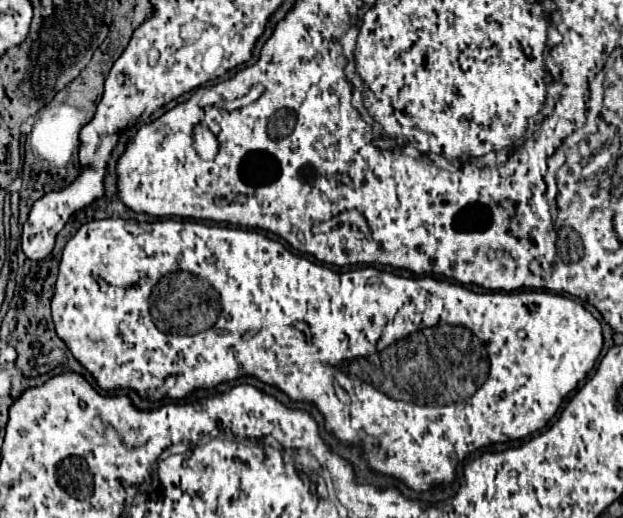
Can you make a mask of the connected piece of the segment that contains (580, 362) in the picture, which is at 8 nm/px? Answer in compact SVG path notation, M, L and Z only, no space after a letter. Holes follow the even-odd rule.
M174 218L156 219L149 223L148 221L146 221L146 223L136 223L136 221L124 221L124 219L102 219L102 221L90 221L90 223L82 225L82 227L78 229L78 233L66 243L66 247L64 247L64 251L62 251L60 273L58 273L58 279L56 279L56 289L54 289L54 296L51 301L51 312L54 325L56 325L56 335L64 341L66 349L74 355L74 359L96 379L96 385L98 385L100 389L104 389L104 391L134 389L136 393L144 393L144 391L156 393L156 391L164 385L164 381L166 381L168 377L174 377L176 383L174 383L170 389L166 389L166 397L170 397L170 399L184 399L184 397L192 395L194 389L212 389L212 387L216 387L216 385L220 385L220 383L230 383L230 381L240 379L240 377L244 377L244 375L252 375L252 377L256 377L256 379L262 381L262 383L268 383L268 385L278 387L282 393L288 395L290 401L312 403L312 405L322 413L326 431L332 433L340 443L344 443L344 445L348 445L348 447L354 447L360 429L362 429L366 435L380 439L380 449L386 453L386 459L384 459L384 461L376 461L376 465L370 465L370 467L372 467L374 471L378 471L378 473L382 473L382 475L388 475L388 477L394 477L394 479L402 481L406 487L410 487L410 489L414 489L414 491L418 491L418 493L424 493L424 491L430 491L430 489L438 489L438 487L450 485L450 483L456 479L456 467L458 467L458 463L460 463L466 455L470 455L470 453L474 453L474 451L478 451L478 449L482 449L482 447L488 447L488 445L492 445L492 443L508 443L508 441L524 439L524 437L528 437L528 435L532 435L532 433L544 429L544 427L548 425L548 421L556 415L556 411L560 409L562 401L576 389L576 385L578 385L580 381L586 379L588 371L594 367L594 363L596 363L596 359L598 359L598 355L600 355L600 351L602 351L604 341L602 325L594 319L594 315L588 313L588 311L584 309L582 303L578 303L578 301L574 301L574 299L570 299L570 297L564 297L564 295L552 295L552 293L544 293L544 291L476 293L476 291L472 291L472 289L466 289L466 287L456 285L456 283L450 283L450 281L434 279L434 277L412 277L412 279L406 279L406 277L396 277L396 275L386 273L386 271L378 271L378 269L374 269L374 267L352 269L352 271L346 271L346 273L344 273L344 271L332 271L332 269L326 267L326 265L314 263L314 261L310 261L310 259L306 259L306 257L300 257L300 255L292 255L280 241L268 239L268 237L264 237L264 235L260 235L260 233L252 233L252 231L238 229L238 227L207 225L205 223L198 223L198 221L178 221L178 219ZM348 375L364 375L364 381L366 381L366 383L362 383L362 381L358 381L358 379L350 379Z

